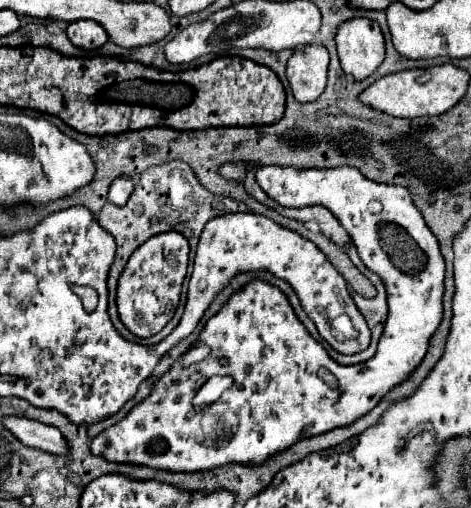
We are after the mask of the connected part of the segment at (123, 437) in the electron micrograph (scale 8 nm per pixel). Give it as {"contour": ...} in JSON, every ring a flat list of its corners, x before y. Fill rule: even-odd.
{"contour":[[259,166,257,170,257,184,263,192,273,198,281,206,325,206,329,208,343,228,353,238,357,252,365,266,379,274,387,288,387,302,389,302,389,316,385,322,383,336,379,340,379,348,371,360,357,366,343,366,331,360,327,350,321,342,317,342,303,322,295,316,289,300,285,294,265,282,265,280,251,280,237,292,229,296,229,300,221,306,221,310,211,316,205,328,199,334,199,342,205,342,211,352,209,358,189,368,181,368,175,364,169,368,153,386,151,394,141,400,121,422,107,428,91,442,91,452,101,456,109,462,123,462,123,464,137,464,149,466,155,470,169,470,169,472,201,472,219,468,223,464,243,464,243,466,259,466,265,464,271,456,291,448,295,442,311,436,325,434,335,428,343,428,365,416,379,404,379,400,401,380,407,380,417,364,425,358,429,348,431,336,439,328,443,320,443,278,445,278,445,260,439,252,439,242,429,230,427,222,423,220,421,212,413,204,411,194,403,186,393,184,377,184,365,178,353,166,341,168,327,168,327,170,297,170,297,168,281,168,281,166],[325,370,329,370,335,378,335,386,331,388,325,382],[215,374,233,374,235,382,223,396,225,416,221,416,221,424,213,426,213,434,221,434,221,438,207,442,201,424,189,422,191,412,191,398,197,392,201,378,211,378],[229,414,237,416,237,424,229,422]]}

